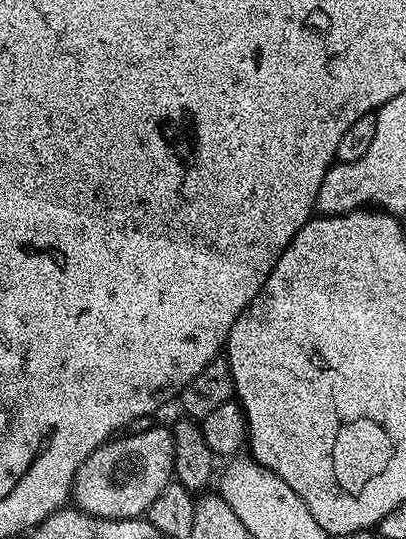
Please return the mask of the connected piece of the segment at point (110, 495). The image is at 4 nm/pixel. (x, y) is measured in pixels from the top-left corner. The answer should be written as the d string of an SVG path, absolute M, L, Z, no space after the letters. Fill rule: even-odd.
M153 426L150 430L139 431L138 434L128 434L126 433L124 436L117 436L108 442L104 442L99 448L95 448L95 452L91 452L91 456L87 456L87 460L83 460L83 464L77 469L73 477L71 498L75 503L76 509L82 510L85 514L94 514L97 518L139 518L148 511L150 504L155 500L155 496L159 496L159 492L163 492L163 488L169 485L171 479L174 477L172 433L166 427L164 430L161 426Z

